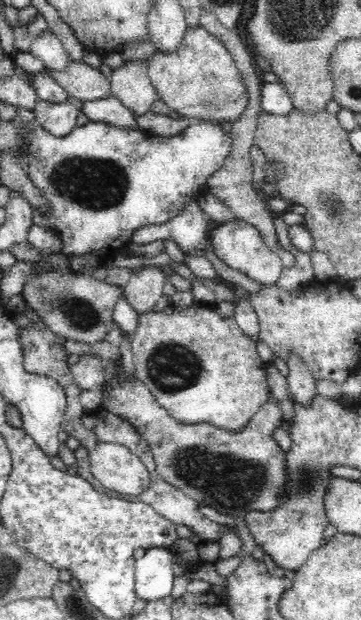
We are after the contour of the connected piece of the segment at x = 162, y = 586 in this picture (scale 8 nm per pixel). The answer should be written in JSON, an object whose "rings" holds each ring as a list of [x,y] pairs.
{"rings":[[[152,547],[136,561],[136,597],[146,603],[170,599],[174,579],[174,559],[168,549]]]}

